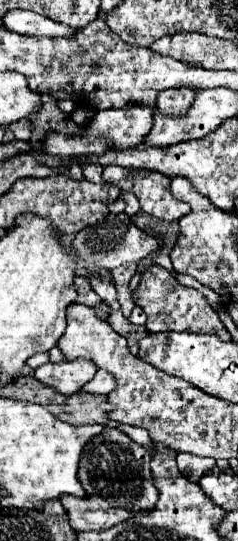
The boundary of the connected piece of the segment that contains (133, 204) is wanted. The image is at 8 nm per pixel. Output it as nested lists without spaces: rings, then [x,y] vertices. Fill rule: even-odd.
[[[121,191],[119,198],[124,199],[126,203],[124,212],[128,216],[132,217],[133,215],[137,214],[141,210],[139,201],[134,194],[126,191]]]

